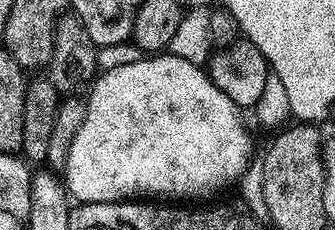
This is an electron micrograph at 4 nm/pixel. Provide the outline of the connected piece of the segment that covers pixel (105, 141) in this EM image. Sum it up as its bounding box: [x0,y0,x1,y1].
[62,52,252,203]

